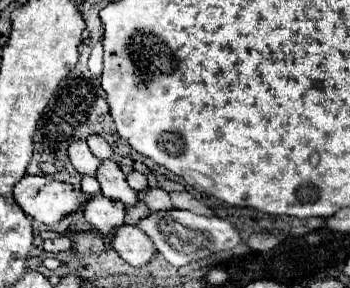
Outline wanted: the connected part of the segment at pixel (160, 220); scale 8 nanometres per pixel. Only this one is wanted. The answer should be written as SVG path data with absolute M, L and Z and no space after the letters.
M178 208L150 212L136 226L152 238L158 254L162 254L166 258L166 262L170 262L172 266L184 266L194 260L206 258L214 252L230 250L240 242L236 228L228 220L222 220L218 216L200 216L200 214L194 214L188 210L178 210Z

